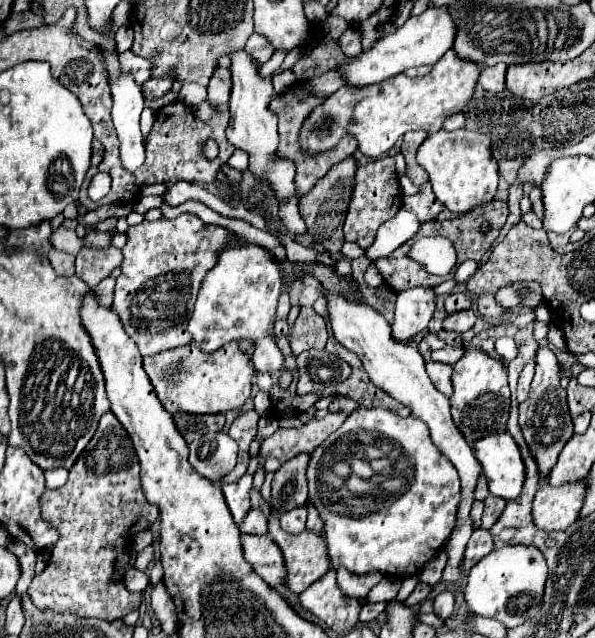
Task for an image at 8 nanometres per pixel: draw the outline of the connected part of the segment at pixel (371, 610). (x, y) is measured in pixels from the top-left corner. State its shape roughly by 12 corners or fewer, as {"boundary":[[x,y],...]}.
{"boundary":[[366,603],[360,621],[372,621],[384,611],[386,603]]}

